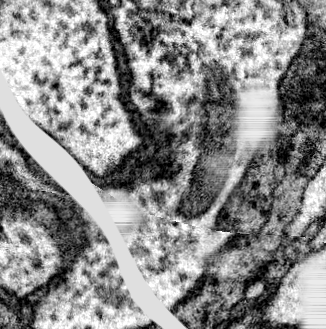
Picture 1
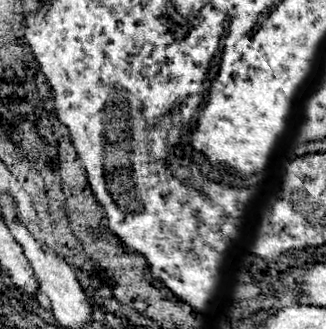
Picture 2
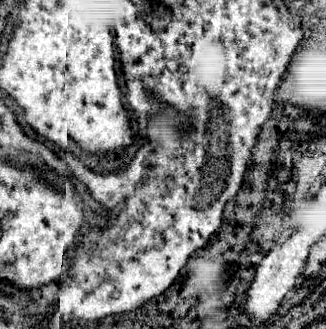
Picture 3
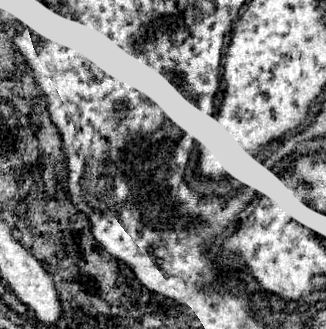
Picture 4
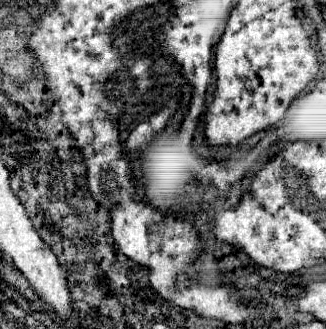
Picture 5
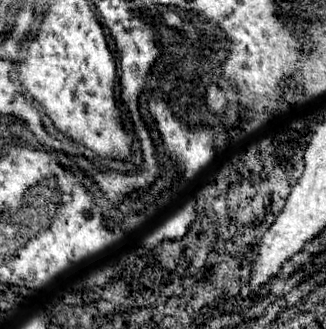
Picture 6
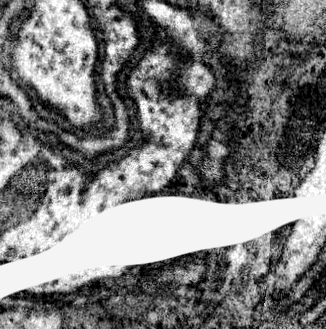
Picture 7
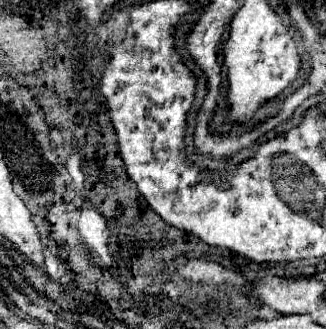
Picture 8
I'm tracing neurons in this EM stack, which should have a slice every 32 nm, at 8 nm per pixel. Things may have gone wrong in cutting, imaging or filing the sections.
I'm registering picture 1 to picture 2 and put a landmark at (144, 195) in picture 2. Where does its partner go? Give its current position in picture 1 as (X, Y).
(180, 196)

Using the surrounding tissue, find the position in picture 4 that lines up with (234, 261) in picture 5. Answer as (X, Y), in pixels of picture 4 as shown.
(236, 280)

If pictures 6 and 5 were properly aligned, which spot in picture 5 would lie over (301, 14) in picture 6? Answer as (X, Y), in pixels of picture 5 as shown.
(32, 3)

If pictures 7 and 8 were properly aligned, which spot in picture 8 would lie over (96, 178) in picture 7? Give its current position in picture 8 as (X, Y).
(220, 192)

